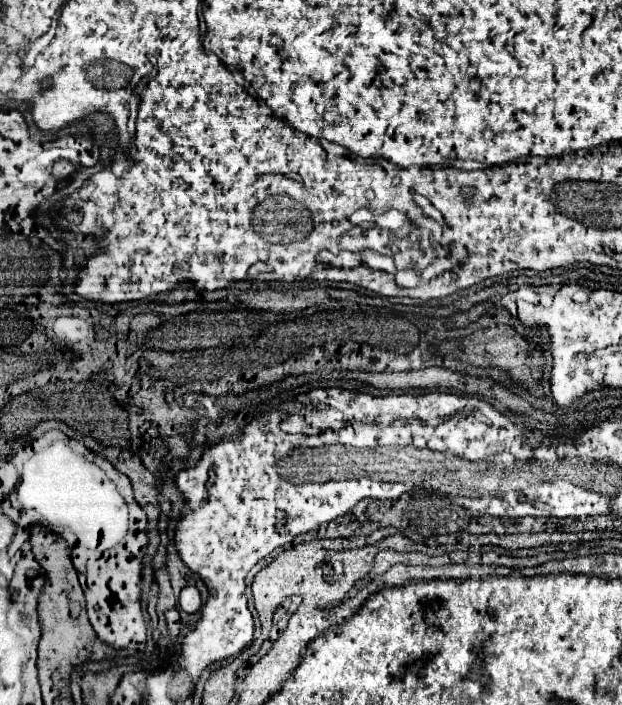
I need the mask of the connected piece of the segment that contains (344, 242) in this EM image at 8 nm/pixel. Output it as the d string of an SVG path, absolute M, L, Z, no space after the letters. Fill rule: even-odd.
M344 234L340 237L339 246L342 249L347 249L352 252L360 252L364 249L371 249L371 245L366 245L365 238L358 239L353 238L347 234Z

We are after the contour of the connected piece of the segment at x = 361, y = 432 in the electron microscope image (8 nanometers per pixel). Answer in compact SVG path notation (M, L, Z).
M329 387L329 389L313 389L313 391L309 391L309 393L305 393L305 395L301 395L301 397L297 397L295 401L289 401L289 403L285 403L285 405L281 405L281 409L273 409L273 411L265 411L263 415L257 415L257 417L253 417L253 419L249 419L247 423L245 423L245 427L241 429L241 433L239 435L233 435L233 437L229 437L229 439L221 439L219 443L215 443L213 447L209 447L209 449L205 449L203 451L203 455L201 455L201 459L197 461L197 465L195 467L191 467L191 469L185 469L185 471L179 471L177 475L175 475L175 487L177 487L177 491L183 495L183 499L185 499L185 505L183 505L183 509L181 509L181 517L179 517L179 521L177 521L177 525L175 525L175 549L177 549L177 553L179 553L179 559L195 573L195 575L199 575L199 579L203 579L203 583L207 585L207 589L209 589L209 597L207 597L207 601L205 601L205 605L201 607L201 619L197 621L197 625L193 627L193 631L189 631L185 637L183 637L183 641L181 641L181 655L179 655L179 665L189 673L193 682L198 681L198 675L208 669L211 665L216 662L220 662L225 660L225 657L233 657L233 655L237 655L237 653L241 653L251 641L253 641L253 617L251 617L251 611L247 609L247 597L245 597L245 577L247 577L247 573L249 573L249 569L259 561L259 559L263 559L263 557L267 557L269 553L273 553L275 549L279 549L283 543L291 543L299 533L305 533L305 531L309 531L309 529L315 529L315 527L319 527L319 525L323 525L323 523L329 523L331 519L335 519L335 517L339 517L339 515L345 515L349 509L351 509L351 503L357 503L357 501L361 501L365 498L373 498L373 499L393 499L401 496L405 493L405 489L401 489L396 483L385 483L380 481L372 481L368 478L361 479L339 479L339 481L325 481L325 483L313 483L308 482L301 485L293 485L293 483L289 483L289 481L285 481L279 473L277 473L277 463L291 451L291 449L299 449L299 447L323 447L323 445L353 445L353 447L357 447L359 449L369 448L373 449L373 447L384 446L381 443L391 443L391 441L387 441L389 439L389 435L385 433L385 441L381 439L379 441L379 435L375 435L375 425L391 425L391 423L409 423L409 421L419 421L419 417L423 417L423 409L431 409L431 405L439 405L439 393L425 393L424 395L413 395L413 403L411 403L411 397L409 397L409 401L405 401L405 415L407 415L407 411L409 413L413 413L413 419L409 417L405 417L405 419L395 419L395 413L397 413L397 395L389 395L385 397L376 397L373 395L367 395L367 393L361 393L361 391L349 391L349 389L341 389L341 387Z

